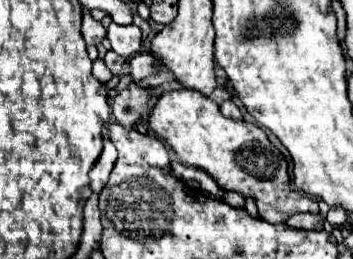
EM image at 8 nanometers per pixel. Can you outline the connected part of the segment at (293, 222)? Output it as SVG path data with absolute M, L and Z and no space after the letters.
M296 214L286 220L286 226L296 228L296 230L316 230L320 222L322 222L320 214Z

